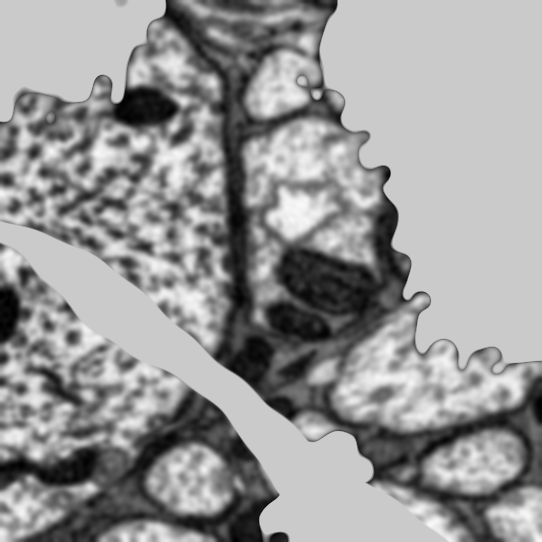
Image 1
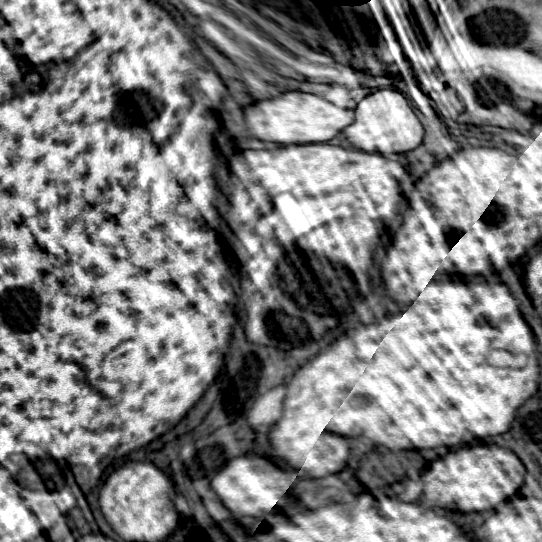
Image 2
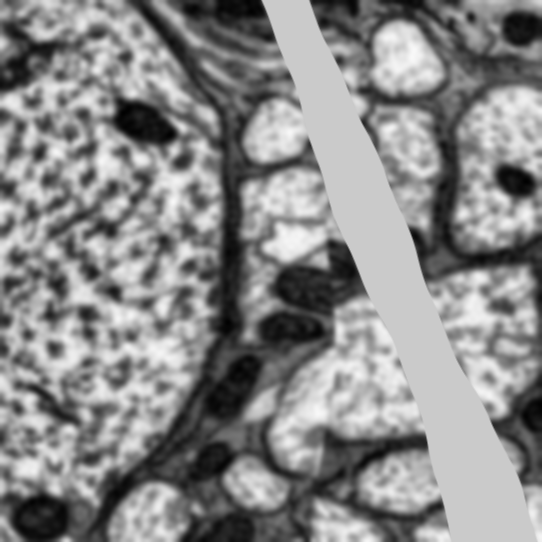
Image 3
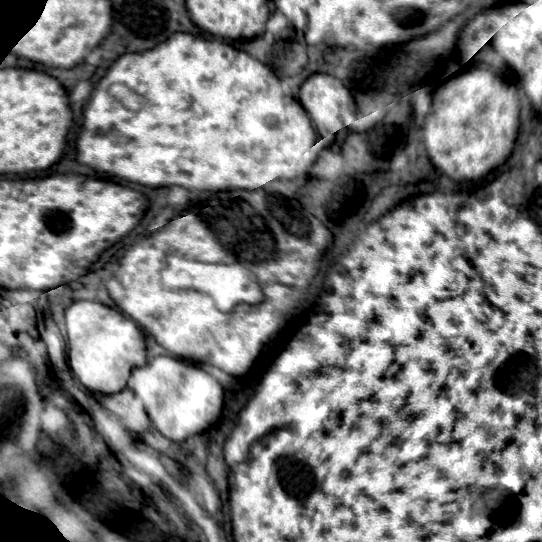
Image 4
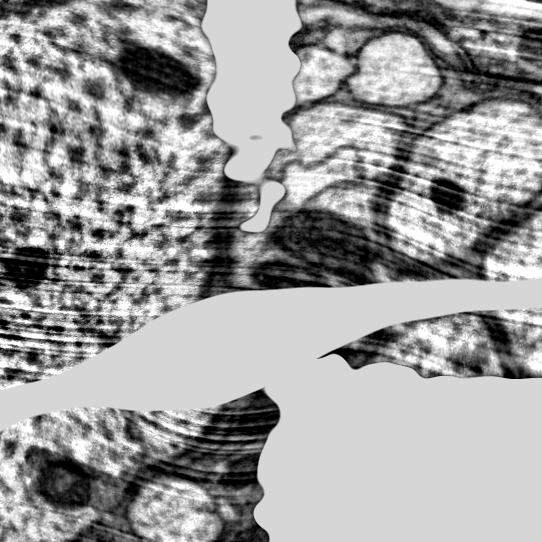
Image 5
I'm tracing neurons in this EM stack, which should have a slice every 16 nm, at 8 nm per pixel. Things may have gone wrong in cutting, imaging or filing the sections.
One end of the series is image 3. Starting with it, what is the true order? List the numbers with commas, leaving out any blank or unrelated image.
3, 1, 2, 4, 5

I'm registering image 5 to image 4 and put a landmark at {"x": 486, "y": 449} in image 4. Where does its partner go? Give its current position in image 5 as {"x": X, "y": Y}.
{"x": 8, "y": 199}

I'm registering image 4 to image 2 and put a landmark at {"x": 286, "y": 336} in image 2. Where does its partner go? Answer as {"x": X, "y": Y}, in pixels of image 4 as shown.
{"x": 290, "y": 209}

